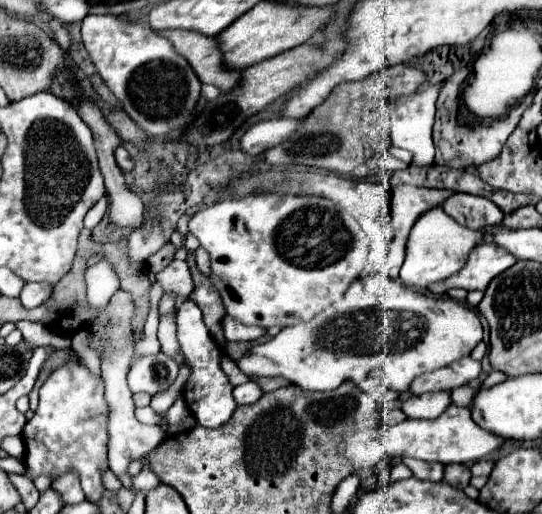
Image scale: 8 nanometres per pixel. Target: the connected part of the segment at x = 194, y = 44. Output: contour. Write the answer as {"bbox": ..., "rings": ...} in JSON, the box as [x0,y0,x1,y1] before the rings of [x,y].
{"bbox":[160,31,238,93],"rings":[[[160,31],[160,35],[166,37],[174,51],[178,51],[178,55],[190,63],[202,83],[214,83],[224,93],[236,85],[238,73],[222,67],[222,55],[214,39],[194,31]]]}

